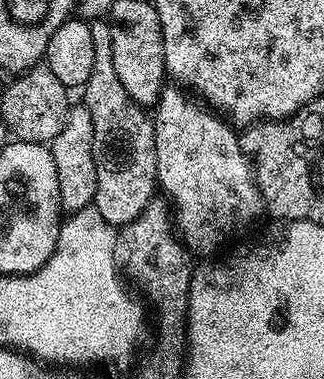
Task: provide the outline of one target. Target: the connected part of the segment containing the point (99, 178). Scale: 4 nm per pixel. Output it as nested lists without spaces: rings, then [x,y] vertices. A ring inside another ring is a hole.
[[[107,19],[91,21],[94,34],[94,70],[82,86],[82,102],[94,118],[94,166],[96,167],[96,199],[98,214],[113,228],[123,230],[146,210],[158,192],[154,141],[156,125],[143,107],[126,94],[126,86],[114,71],[113,27]]]

